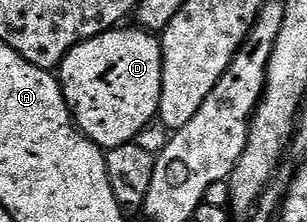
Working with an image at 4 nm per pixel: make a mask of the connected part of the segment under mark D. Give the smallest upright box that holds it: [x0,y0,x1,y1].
[58,26,164,149]

